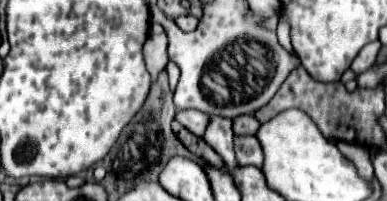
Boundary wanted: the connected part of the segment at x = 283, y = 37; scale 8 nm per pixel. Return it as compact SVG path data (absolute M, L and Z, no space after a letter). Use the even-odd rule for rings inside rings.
M278 22L278 30L276 30L276 34L278 34L278 42L290 52L290 54L294 54L294 50L292 50L292 44L290 44L290 28L286 26L286 22Z

